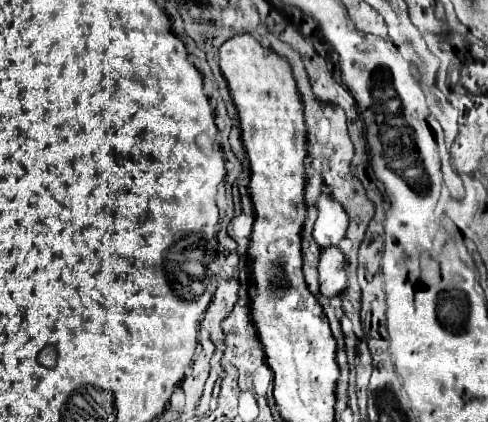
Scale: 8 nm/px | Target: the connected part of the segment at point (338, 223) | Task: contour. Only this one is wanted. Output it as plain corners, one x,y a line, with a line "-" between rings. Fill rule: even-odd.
322,194
318,198
318,220
312,232
318,246
320,248
338,246
340,240
346,236
348,224
350,224
350,216
346,214
346,210
336,200

